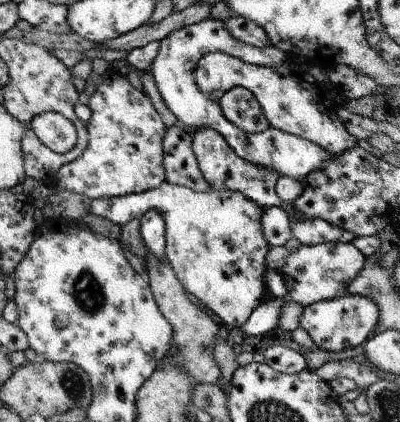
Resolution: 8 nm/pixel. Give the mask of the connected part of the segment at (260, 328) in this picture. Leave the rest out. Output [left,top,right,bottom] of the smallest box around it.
[239,297,285,336]

